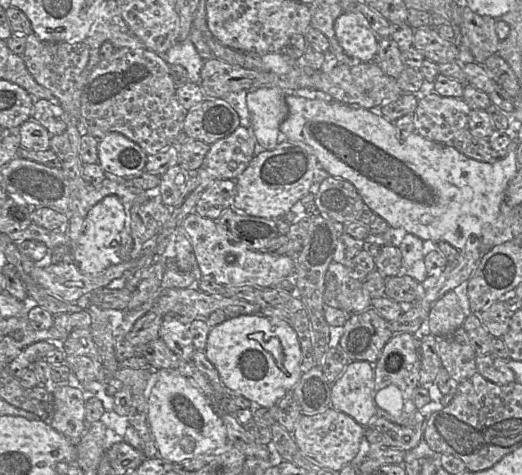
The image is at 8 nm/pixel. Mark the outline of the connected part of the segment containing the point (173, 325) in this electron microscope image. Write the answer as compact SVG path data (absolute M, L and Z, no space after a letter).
M165 316L159 337L177 356L184 361L192 362L197 351L187 322L175 316Z

